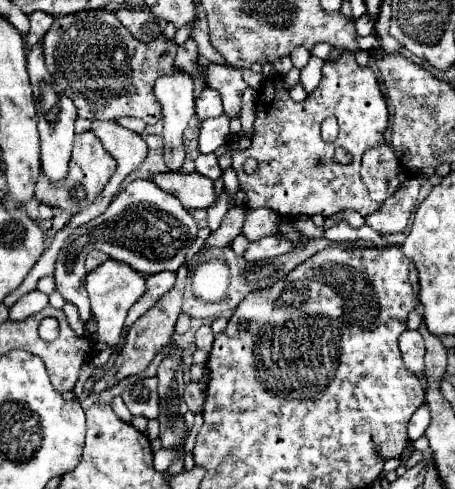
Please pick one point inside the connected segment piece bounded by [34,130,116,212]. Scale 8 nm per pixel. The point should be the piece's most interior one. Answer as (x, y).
(90, 168)

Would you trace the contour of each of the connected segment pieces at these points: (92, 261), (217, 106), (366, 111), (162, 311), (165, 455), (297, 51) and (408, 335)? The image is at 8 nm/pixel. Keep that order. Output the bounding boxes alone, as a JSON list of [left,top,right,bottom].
[[86,250,108,272],[196,86,222,120],[230,52,388,216],[92,266,188,392],[154,450,182,472],[290,48,310,70],[398,330,426,376]]

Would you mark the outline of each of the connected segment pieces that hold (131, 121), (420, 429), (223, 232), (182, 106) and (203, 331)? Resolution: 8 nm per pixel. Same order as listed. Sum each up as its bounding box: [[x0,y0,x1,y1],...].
[[116,118,146,134],[408,404,430,440],[206,208,242,246],[154,72,194,172],[196,326,214,352]]

